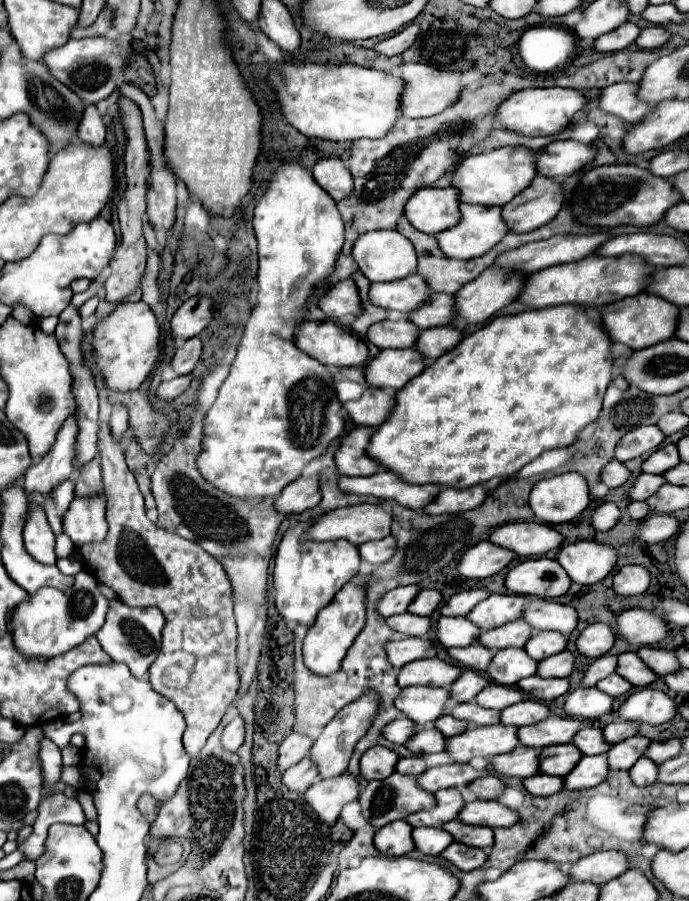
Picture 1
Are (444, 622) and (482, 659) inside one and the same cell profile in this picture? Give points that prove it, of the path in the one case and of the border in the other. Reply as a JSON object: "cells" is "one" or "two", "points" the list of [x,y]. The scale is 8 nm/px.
{"cells":"two","points":[[448,650],[452,648],[468,647],[469,645],[478,642]]}

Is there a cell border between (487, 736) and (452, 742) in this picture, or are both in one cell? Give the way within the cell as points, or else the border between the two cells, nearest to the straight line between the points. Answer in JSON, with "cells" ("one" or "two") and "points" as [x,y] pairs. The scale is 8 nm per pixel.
{"cells":"one","points":[[470,740]]}

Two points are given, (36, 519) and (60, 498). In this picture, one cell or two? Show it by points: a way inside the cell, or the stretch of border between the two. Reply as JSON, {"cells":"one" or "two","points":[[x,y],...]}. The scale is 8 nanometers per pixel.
{"cells":"two","points":[[33,499],[34,502],[40,502],[44,507],[49,525],[56,536]]}

